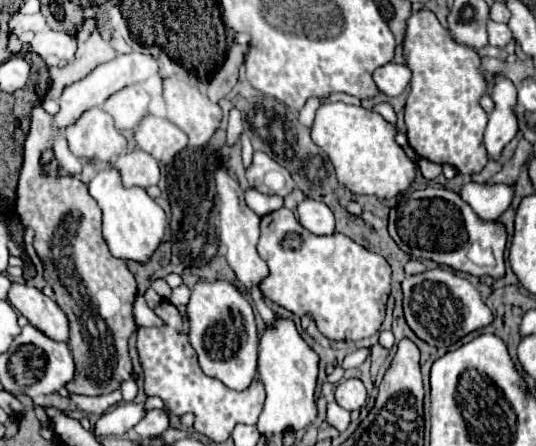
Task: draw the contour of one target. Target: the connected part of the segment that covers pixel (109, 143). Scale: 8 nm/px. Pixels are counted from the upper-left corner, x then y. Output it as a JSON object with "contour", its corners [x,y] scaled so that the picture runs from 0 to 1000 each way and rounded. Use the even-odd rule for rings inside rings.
{"contour":[[[166,244],[151,267],[121,289],[129,334],[147,357],[207,361],[215,348],[237,334],[237,312],[215,289],[211,262],[188,244]]]}

